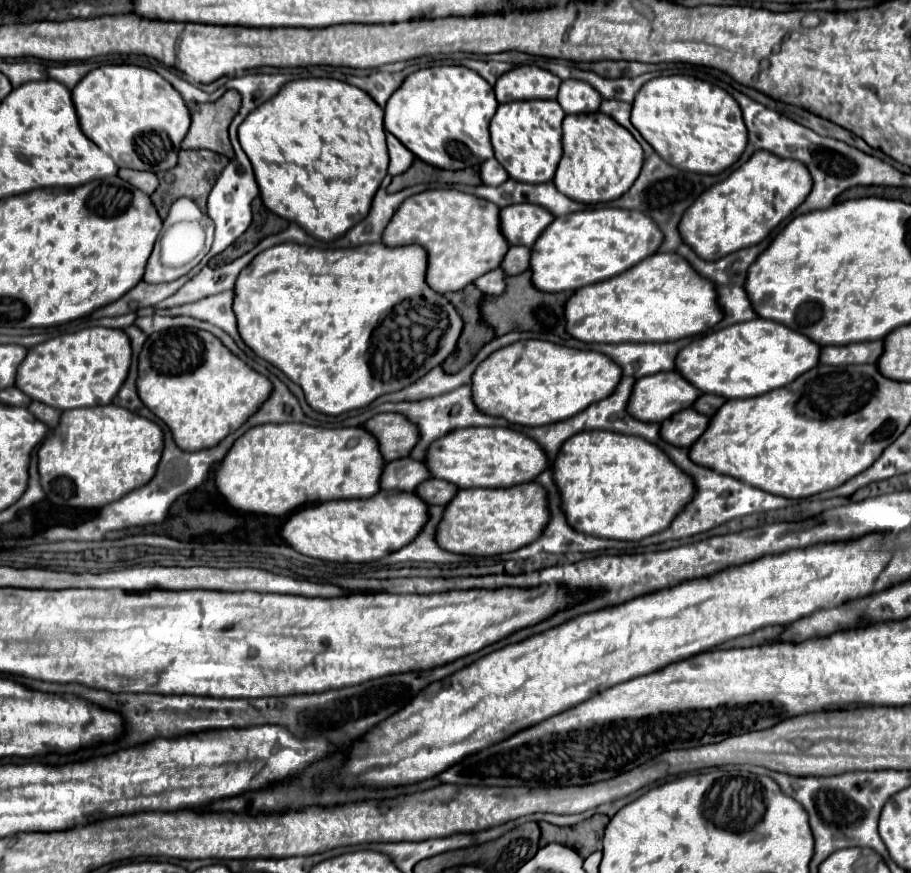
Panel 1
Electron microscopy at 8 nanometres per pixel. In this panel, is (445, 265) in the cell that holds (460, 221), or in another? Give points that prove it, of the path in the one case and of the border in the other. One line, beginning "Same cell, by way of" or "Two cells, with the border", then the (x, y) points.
Same cell, by way of (442, 264)

